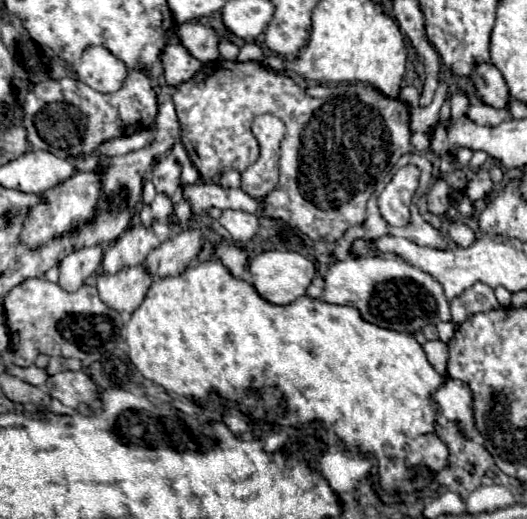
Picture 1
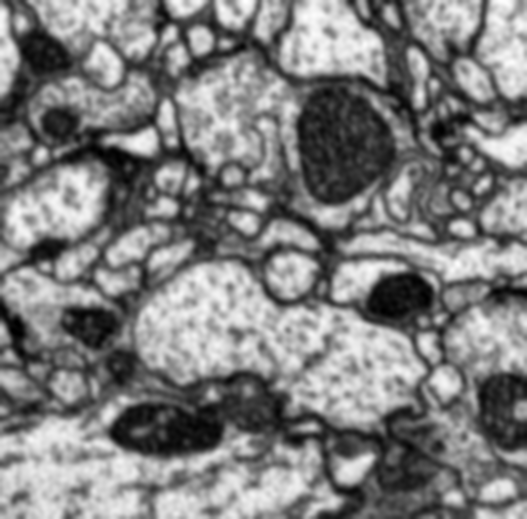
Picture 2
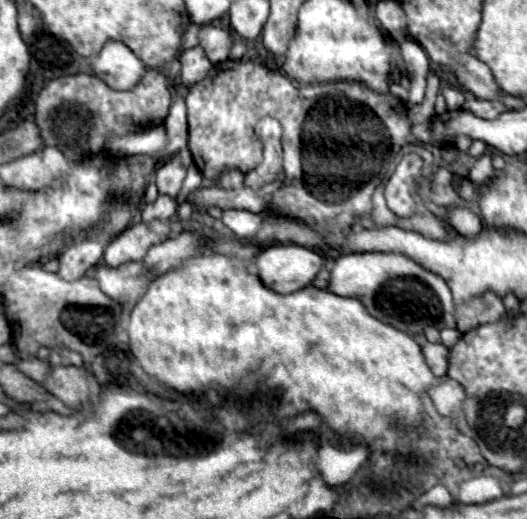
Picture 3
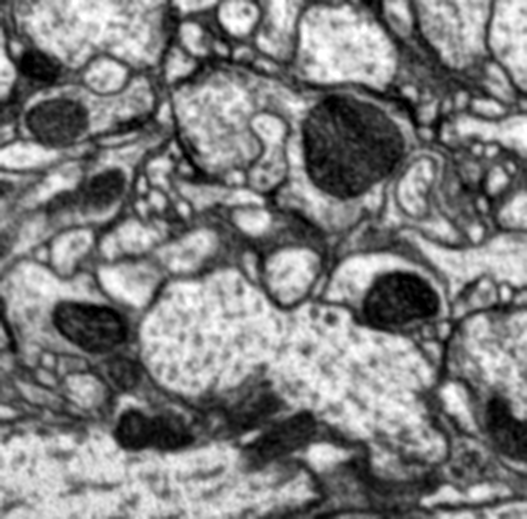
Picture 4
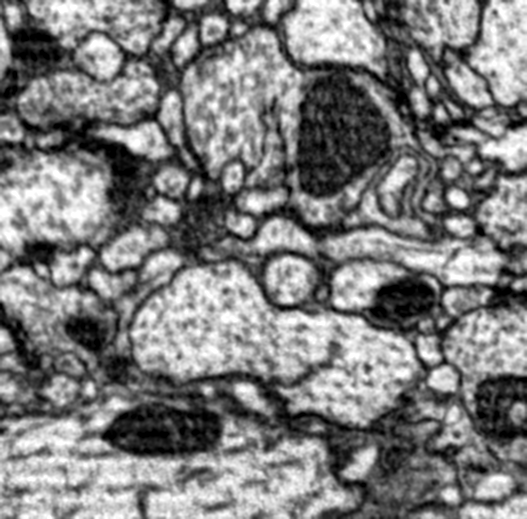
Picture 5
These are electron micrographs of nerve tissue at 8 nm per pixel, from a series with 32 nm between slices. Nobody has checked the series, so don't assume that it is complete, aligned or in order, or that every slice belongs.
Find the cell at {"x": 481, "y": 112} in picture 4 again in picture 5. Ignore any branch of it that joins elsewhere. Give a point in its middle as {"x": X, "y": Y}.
{"x": 496, "y": 127}

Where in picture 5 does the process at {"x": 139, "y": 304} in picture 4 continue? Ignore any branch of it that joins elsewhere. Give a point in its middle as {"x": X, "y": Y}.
{"x": 109, "y": 287}

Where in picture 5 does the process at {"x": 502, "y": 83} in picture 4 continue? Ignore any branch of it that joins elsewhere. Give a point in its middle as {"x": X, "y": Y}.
{"x": 471, "y": 89}

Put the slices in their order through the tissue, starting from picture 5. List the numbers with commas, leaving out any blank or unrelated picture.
5, 2, 3, 1, 4

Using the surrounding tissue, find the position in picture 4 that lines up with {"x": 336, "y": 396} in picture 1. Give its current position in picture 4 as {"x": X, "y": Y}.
{"x": 325, "y": 390}

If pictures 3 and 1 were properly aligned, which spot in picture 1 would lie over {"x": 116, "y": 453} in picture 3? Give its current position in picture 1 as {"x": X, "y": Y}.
{"x": 113, "y": 446}

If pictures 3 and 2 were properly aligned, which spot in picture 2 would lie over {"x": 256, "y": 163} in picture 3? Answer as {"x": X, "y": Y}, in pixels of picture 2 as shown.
{"x": 256, "y": 161}

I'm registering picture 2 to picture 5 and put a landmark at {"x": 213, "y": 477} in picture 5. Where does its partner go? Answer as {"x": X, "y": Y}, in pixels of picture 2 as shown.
{"x": 217, "y": 477}

